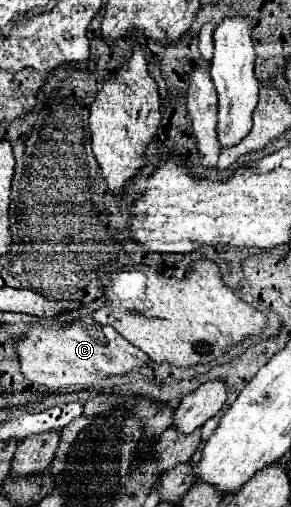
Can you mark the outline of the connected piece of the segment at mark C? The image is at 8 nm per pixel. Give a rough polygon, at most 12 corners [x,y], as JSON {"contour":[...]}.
{"contour":[[32,326],[24,376],[50,392],[92,390],[150,368],[114,328]]}

